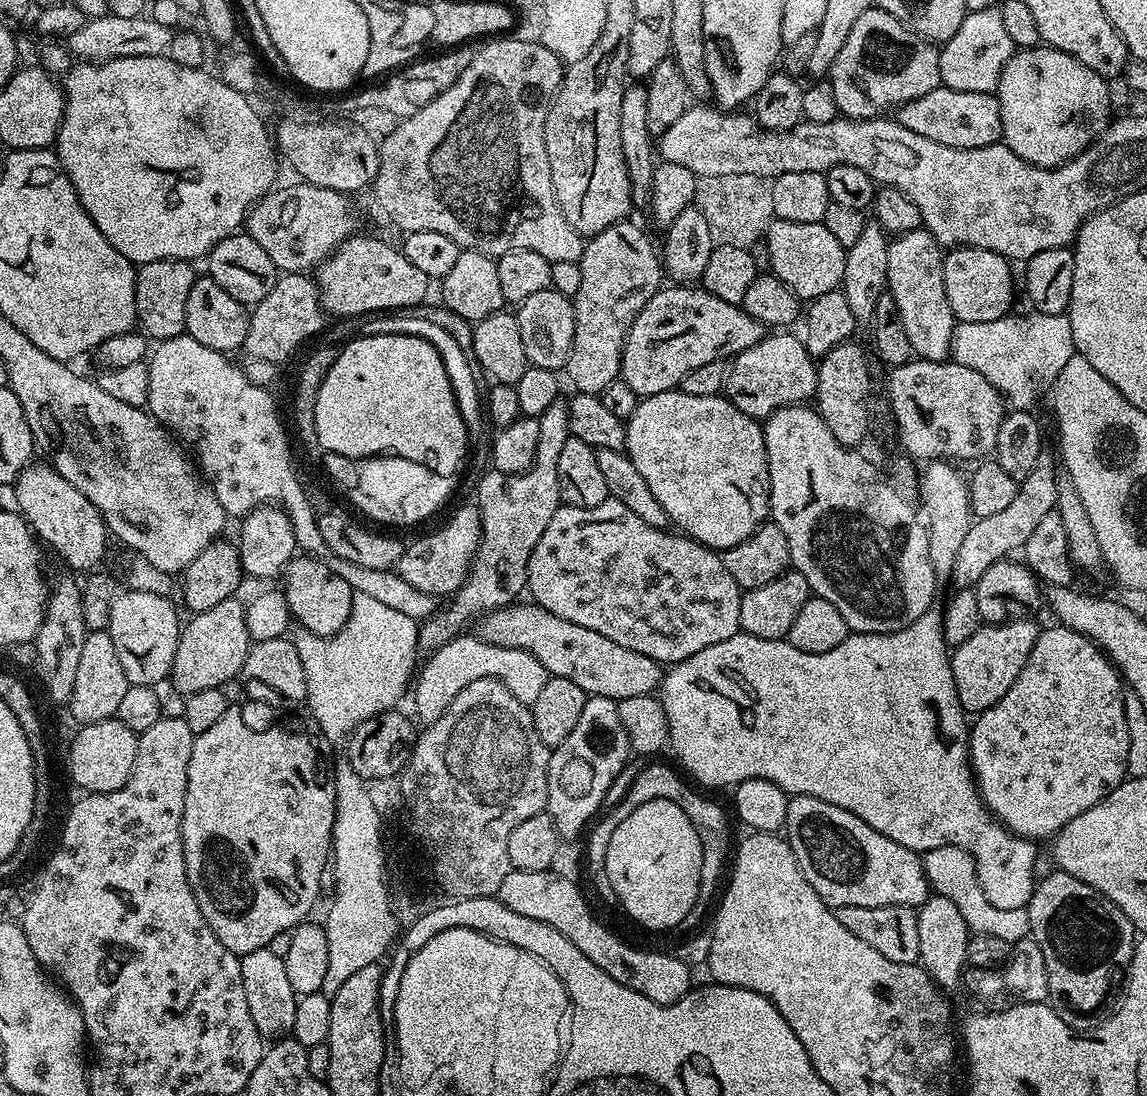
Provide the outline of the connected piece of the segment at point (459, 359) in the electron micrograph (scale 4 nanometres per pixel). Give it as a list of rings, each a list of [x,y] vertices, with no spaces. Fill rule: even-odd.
[[[372,314],[365,319],[364,330],[370,336],[420,336],[426,342],[430,342],[434,346],[434,350],[438,350],[438,354],[446,366],[446,374],[450,378],[450,386],[454,390],[456,411],[464,423],[467,443],[472,445],[483,442],[486,412],[482,407],[482,388],[480,392],[479,386],[476,385],[478,373],[470,370],[470,365],[466,363],[466,354],[462,354],[458,342],[454,342],[454,338],[450,338],[450,334],[445,334],[439,326],[433,326],[430,322],[422,322],[422,318],[418,318],[414,314],[388,314],[383,318]]]

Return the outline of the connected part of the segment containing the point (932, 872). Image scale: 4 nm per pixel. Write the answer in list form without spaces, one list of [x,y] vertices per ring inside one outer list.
[[[943,844],[934,850],[923,853],[924,873],[928,879],[931,891],[942,898],[950,898],[954,906],[966,918],[968,932],[977,936],[989,936],[990,938],[1002,938],[1009,946],[1017,940],[1025,939],[1029,935],[1028,914],[1025,909],[1000,910],[986,898],[982,886],[978,882],[976,863],[966,850],[960,850],[958,846]]]

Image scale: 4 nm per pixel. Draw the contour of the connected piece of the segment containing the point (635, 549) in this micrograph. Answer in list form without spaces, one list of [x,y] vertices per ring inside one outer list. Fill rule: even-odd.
[[[611,498],[593,508],[579,508],[573,504],[564,504],[558,509],[554,518],[550,518],[546,530],[542,533],[542,538],[538,538],[538,546],[534,546],[534,554],[530,554],[526,588],[529,593],[532,591],[531,599],[546,610],[550,610],[550,614],[558,614],[558,618],[566,618],[566,622],[574,622],[574,626],[586,626],[586,630],[598,630],[598,634],[610,638],[610,642],[618,642],[618,646],[626,646],[626,650],[646,654],[646,658],[654,658],[661,666],[671,666],[682,662],[686,658],[698,654],[698,650],[706,650],[706,646],[714,646],[714,642],[726,642],[726,638],[730,638],[735,632],[740,631],[742,589],[726,571],[723,555],[704,544],[699,544],[691,536],[655,528],[642,522],[642,518],[638,518],[638,514],[633,514],[626,506],[622,506],[622,502]]]

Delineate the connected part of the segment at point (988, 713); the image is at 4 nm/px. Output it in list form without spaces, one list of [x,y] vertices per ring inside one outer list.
[[[1063,626],[1056,628],[1045,627],[1040,637],[1034,642],[1034,650],[1030,650],[1030,658],[1026,658],[1026,666],[1022,666],[1022,674],[1014,678],[1014,686],[994,702],[986,711],[979,713],[971,721],[968,733],[968,758],[972,765],[972,774],[976,782],[976,789],[984,800],[984,806],[992,813],[993,817],[1004,827],[1016,833],[1017,836],[1027,837],[1033,842],[1039,842],[1043,836],[1055,837],[1056,833],[1070,823],[1078,814],[1090,810],[1102,798],[1106,798],[1114,789],[1123,784],[1128,771],[1126,770],[1126,750],[1130,750],[1130,734],[1126,726],[1126,710],[1124,709],[1125,685],[1122,677],[1116,670],[1116,665],[1096,647],[1092,641],[1087,640],[1082,634]]]

